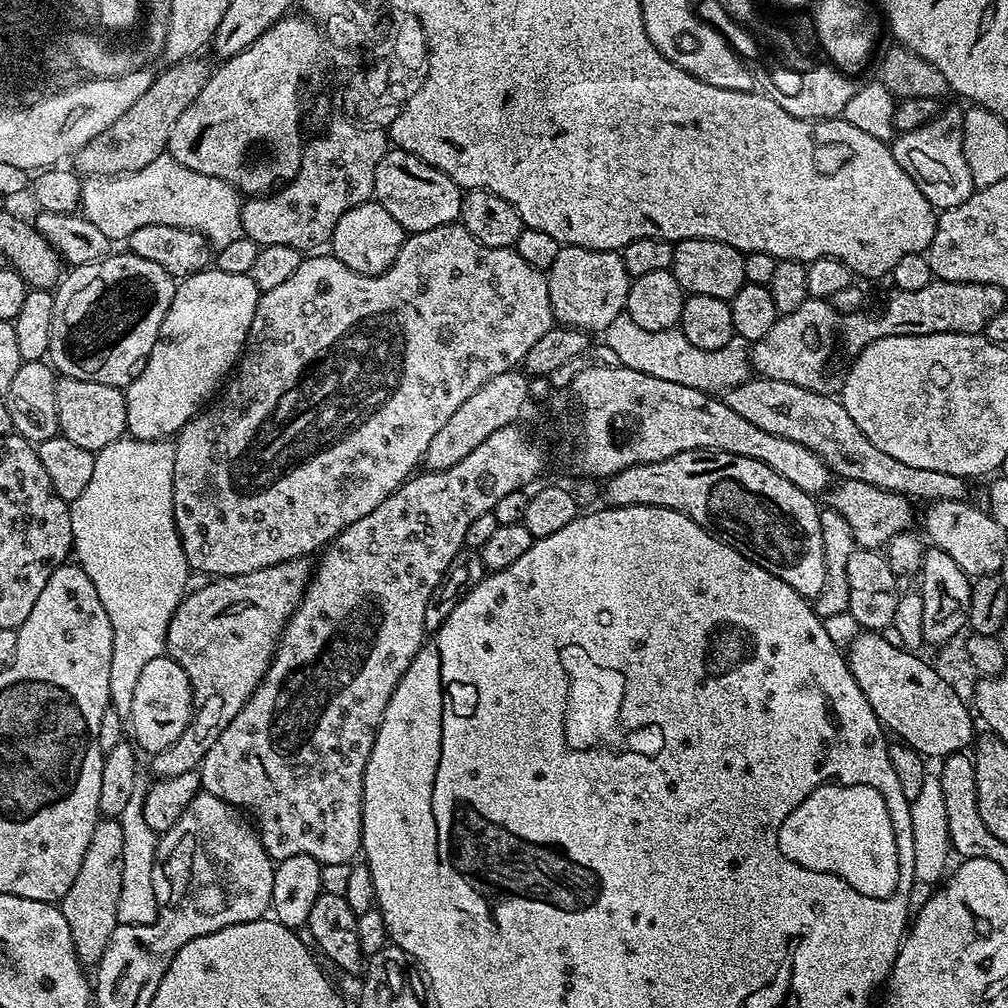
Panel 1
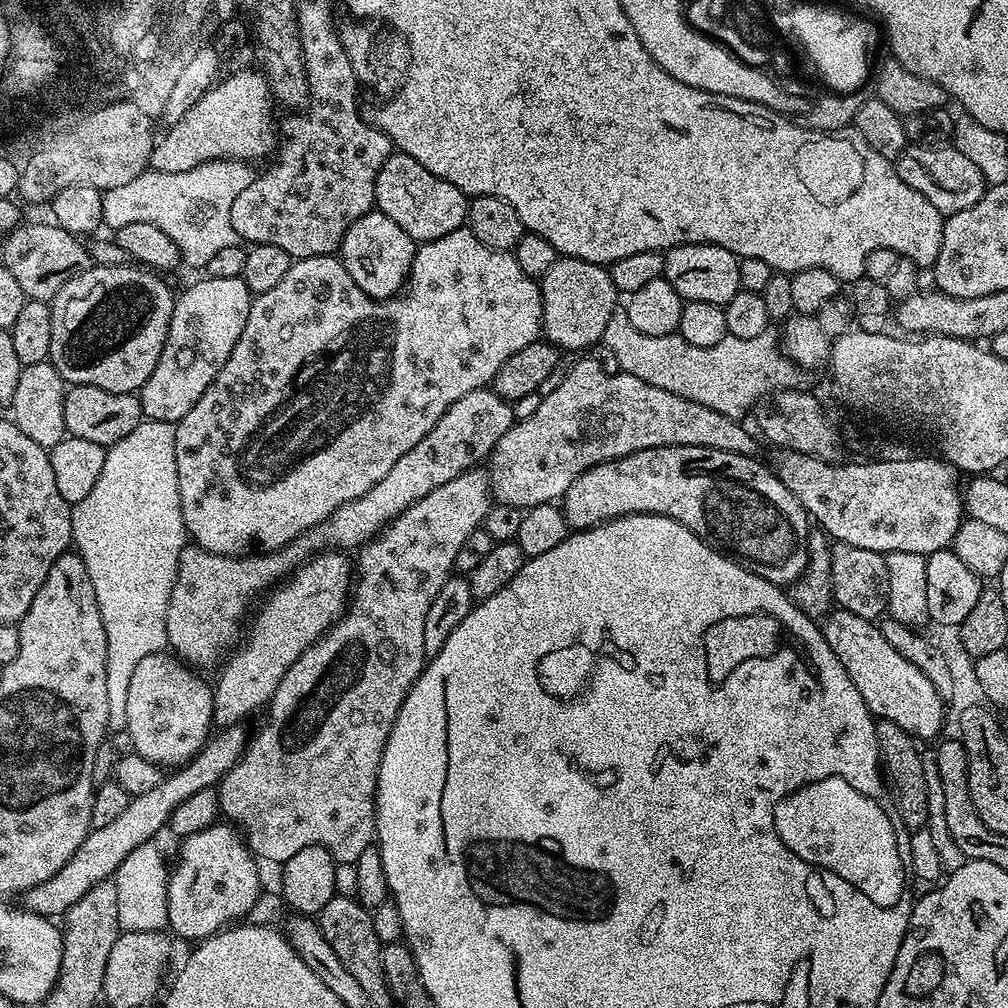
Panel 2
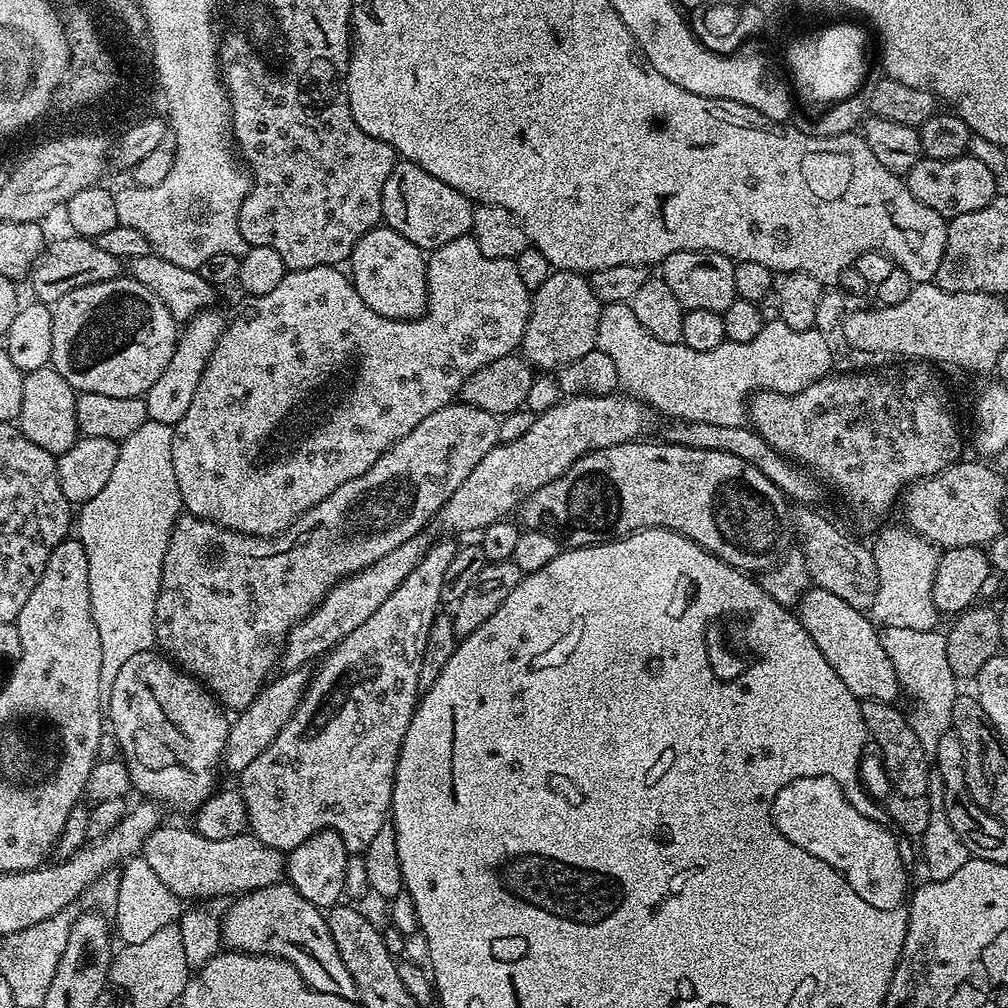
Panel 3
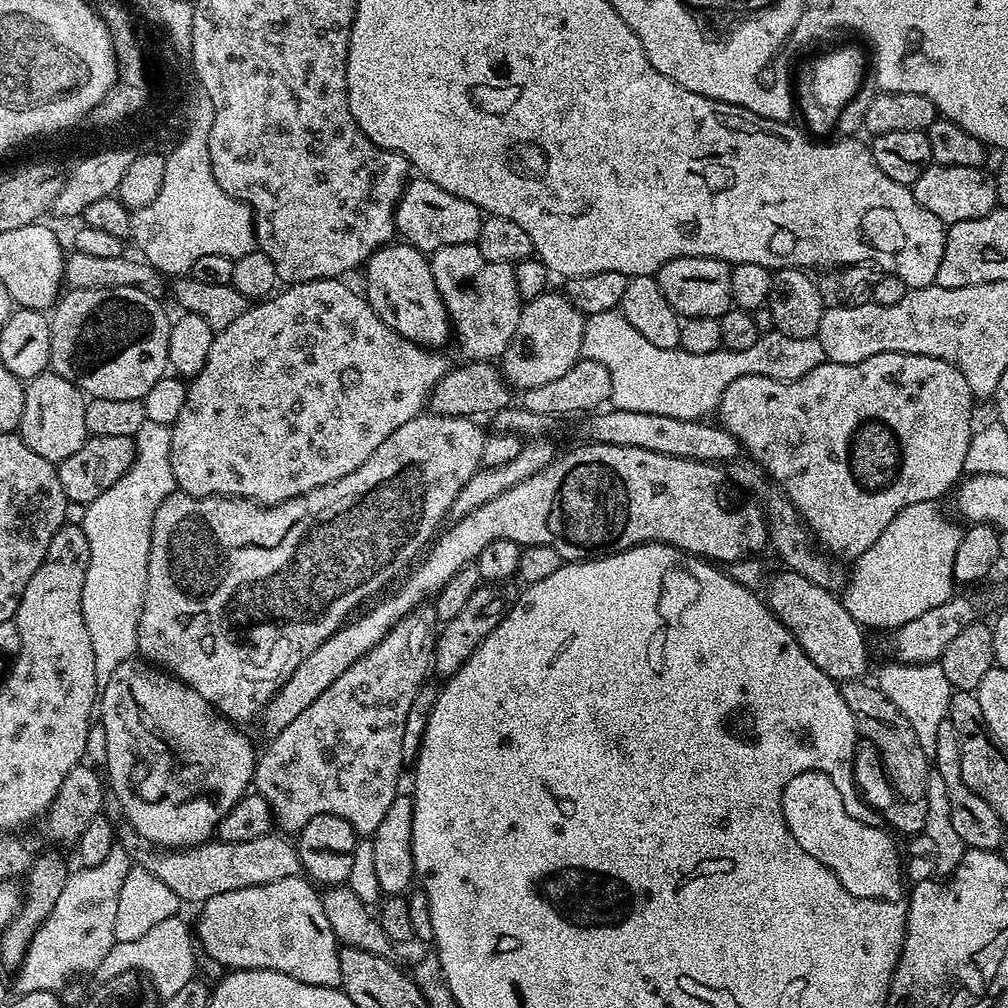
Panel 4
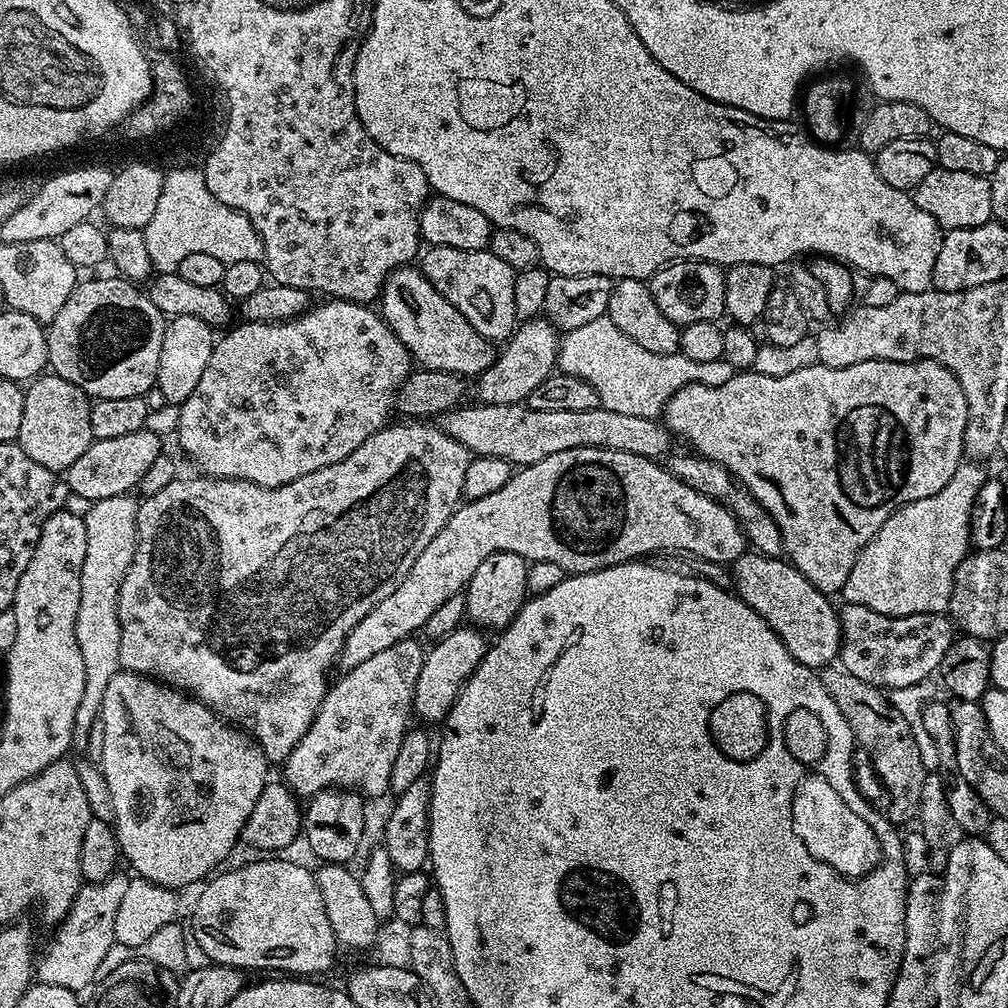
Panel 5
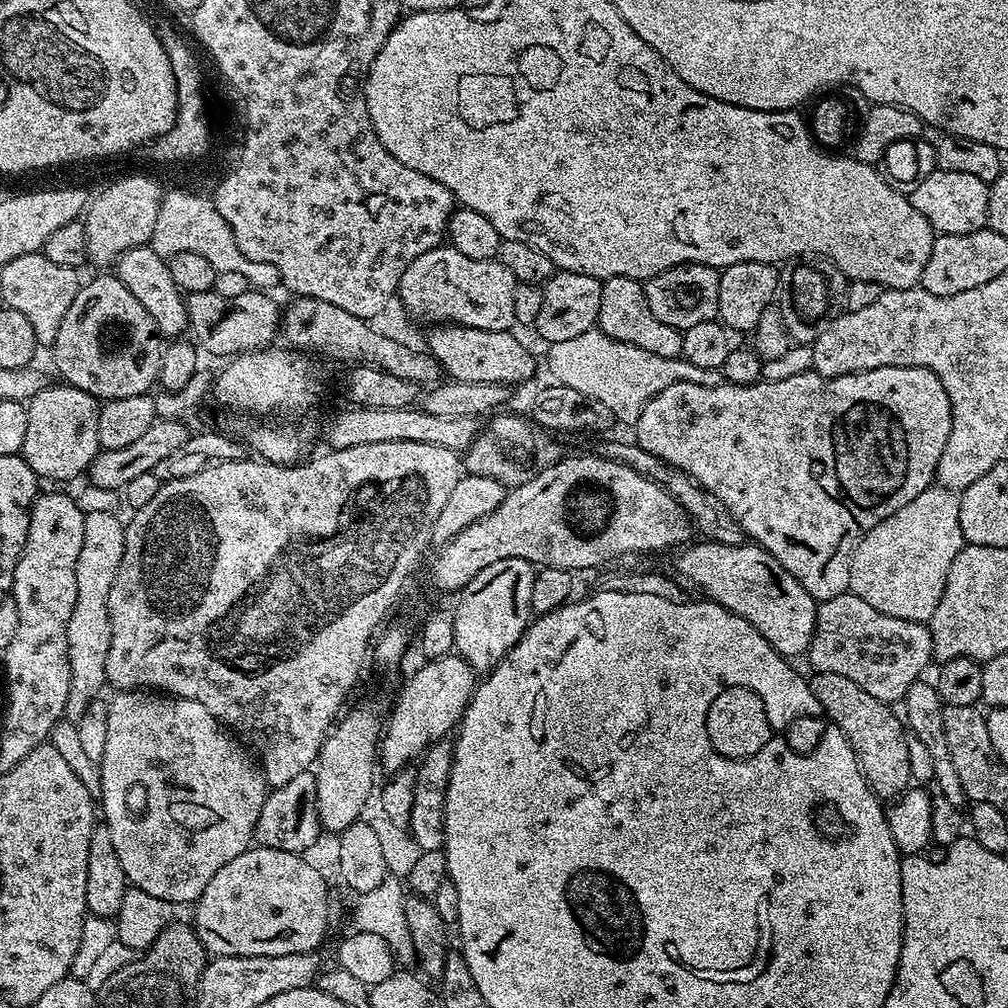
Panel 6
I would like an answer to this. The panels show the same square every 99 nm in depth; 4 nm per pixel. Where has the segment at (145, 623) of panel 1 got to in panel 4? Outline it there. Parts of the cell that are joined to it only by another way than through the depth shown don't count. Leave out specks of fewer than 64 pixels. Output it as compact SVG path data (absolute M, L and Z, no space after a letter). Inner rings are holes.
M145 420L134 439L136 460L106 494L98 494L94 502L87 504L86 522L82 526L86 542L90 542L90 566L82 586L82 618L86 618L90 647L94 650L94 674L100 686L122 662L137 655L136 635L144 605L154 514L168 495L177 491L170 466L171 427Z

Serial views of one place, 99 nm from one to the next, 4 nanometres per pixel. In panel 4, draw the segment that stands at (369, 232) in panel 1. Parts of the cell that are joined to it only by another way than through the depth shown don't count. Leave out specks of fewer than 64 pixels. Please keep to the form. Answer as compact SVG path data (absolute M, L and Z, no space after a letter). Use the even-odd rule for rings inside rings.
M407 242L385 244L364 265L362 275L362 292L382 322L414 344L431 350L444 348L454 320L448 315L442 294L438 294L432 262L425 253Z

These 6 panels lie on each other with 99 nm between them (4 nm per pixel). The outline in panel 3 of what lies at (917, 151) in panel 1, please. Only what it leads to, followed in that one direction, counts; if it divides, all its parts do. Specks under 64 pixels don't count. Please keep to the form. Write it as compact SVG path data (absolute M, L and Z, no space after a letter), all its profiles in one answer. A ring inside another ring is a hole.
M971 154L949 160L921 158L906 177L910 194L914 194L914 198L918 198L922 206L930 206L930 210L934 210L947 221L958 218L958 214L982 210L982 206L989 204L998 194L996 182L998 176Z

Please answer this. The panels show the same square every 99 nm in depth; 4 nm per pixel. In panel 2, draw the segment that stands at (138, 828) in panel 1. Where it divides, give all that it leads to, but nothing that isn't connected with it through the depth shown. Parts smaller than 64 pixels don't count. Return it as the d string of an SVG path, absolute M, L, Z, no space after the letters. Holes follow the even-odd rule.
M155 839L146 841L138 850L130 850L115 874L118 890L118 922L126 932L164 932L168 928L168 873L164 856Z

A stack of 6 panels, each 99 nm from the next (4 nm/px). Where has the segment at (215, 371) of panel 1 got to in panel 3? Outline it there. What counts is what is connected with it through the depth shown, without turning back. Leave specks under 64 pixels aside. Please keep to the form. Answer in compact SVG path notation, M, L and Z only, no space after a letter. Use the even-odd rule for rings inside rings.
M207 310L192 317L179 329L170 363L166 365L166 370L162 370L158 382L154 382L154 386L150 386L143 397L150 420L174 426L182 414L186 414L194 398L194 390L198 390L198 382L202 382L202 370L206 370L206 362L210 362L210 354L214 354L214 346L225 327L225 317L220 317L216 310Z

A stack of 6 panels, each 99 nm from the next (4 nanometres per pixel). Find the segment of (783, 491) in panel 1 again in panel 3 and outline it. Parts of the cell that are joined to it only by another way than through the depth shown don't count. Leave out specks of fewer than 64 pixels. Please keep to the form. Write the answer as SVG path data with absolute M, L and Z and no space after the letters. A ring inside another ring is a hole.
M629 442L587 452L585 456L578 458L578 462L571 464L562 475L554 478L554 482L546 482L546 486L534 490L534 494L524 499L518 509L518 517L520 516L521 520L519 523L525 529L536 528L540 532L550 534L565 549L605 544L611 540L618 540L621 536L628 536L632 532L641 532L643 528L665 528L690 538L695 544L705 548L711 556L717 556L732 568L739 568L740 571L749 574L767 572L789 551L794 540L794 512L791 507L788 509L789 498L778 490L778 486L774 486L774 482L770 482L770 478L766 478L766 474L762 474L762 470L754 470L750 462L742 462L742 458L734 458L734 454L722 454L722 450L690 450L690 446L678 446L667 442L644 443L648 442Z

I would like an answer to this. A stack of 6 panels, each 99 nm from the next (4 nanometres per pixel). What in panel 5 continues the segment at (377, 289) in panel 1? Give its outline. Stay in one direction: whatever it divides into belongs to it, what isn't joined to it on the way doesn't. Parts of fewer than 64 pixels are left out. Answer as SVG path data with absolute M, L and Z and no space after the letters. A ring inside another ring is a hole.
M429 247L420 260L420 269L438 292L462 313L487 340L507 341L516 331L518 321L514 310L514 278L516 273L502 258L490 251L467 252L453 248ZM342 300L342 306L348 308L348 314L344 314L338 322L334 318L332 326L322 330L320 342L316 344L316 356L304 356L304 348L308 344L314 346L316 340L316 316L312 316L312 328L304 328L304 334L238 334L242 330L242 322L229 327L227 331L215 341L215 348L210 354L210 360L206 363L206 370L202 373L202 378L198 381L198 386L191 391L184 404L179 405L180 421L175 430L175 435L180 436L180 448L186 455L192 456L192 460L201 468L203 475L208 478L219 478L221 480L245 480L254 482L258 486L267 488L277 488L283 484L294 482L302 474L314 474L314 470L322 470L322 466L334 466L334 462L342 462L366 438L374 435L377 430L385 427L389 421L389 414L392 414L396 392L401 383L412 371L412 359L408 351L402 346L401 340L388 328L388 324L380 314L367 305L350 303Z

